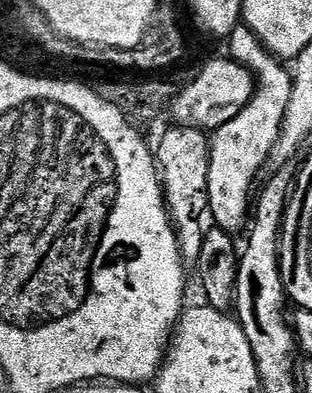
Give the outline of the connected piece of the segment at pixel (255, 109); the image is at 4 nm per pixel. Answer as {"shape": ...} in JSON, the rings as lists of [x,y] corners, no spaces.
{"shape":[[[243,23],[236,26],[232,36],[227,38],[226,45],[232,48],[232,60],[244,65],[256,79],[252,101],[234,119],[211,134],[208,146],[208,213],[216,220],[213,221],[215,228],[236,235],[240,228],[245,228],[250,213],[250,202],[254,197],[252,184],[269,164],[271,151],[282,132],[284,112],[292,94],[292,74]]]}

